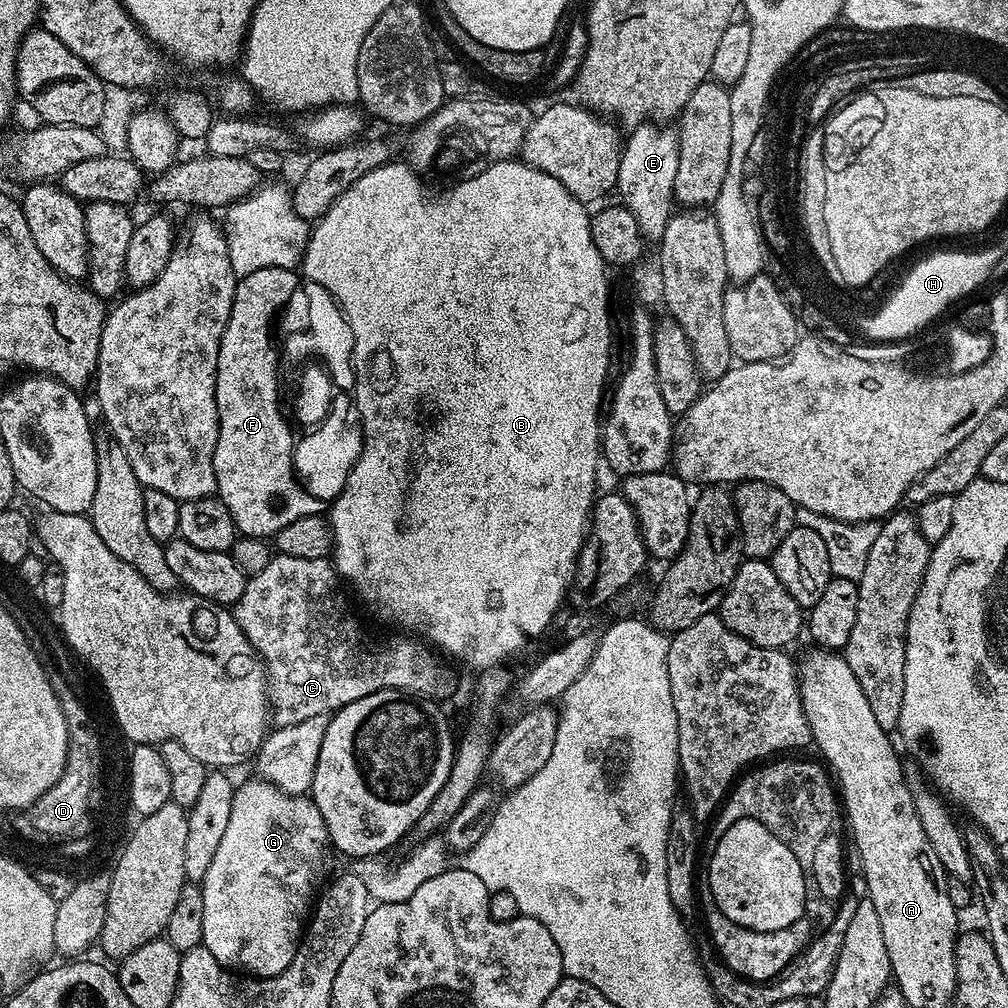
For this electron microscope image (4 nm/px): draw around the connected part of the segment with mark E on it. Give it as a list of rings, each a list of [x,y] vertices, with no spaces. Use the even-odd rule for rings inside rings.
[[[645,122],[631,129],[632,136],[623,141],[615,191],[620,192],[623,207],[638,218],[640,233],[645,241],[659,242],[664,238],[666,222],[674,215],[674,178],[678,174],[680,137],[668,126]]]

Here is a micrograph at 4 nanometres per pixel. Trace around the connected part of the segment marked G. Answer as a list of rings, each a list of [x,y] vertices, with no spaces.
[[[261,778],[241,783],[236,789],[234,802],[231,803],[229,825],[226,826],[225,836],[221,839],[221,845],[218,846],[217,853],[214,854],[214,859],[210,862],[210,870],[206,870],[206,878],[202,881],[202,938],[204,939],[202,946],[206,950],[210,950],[210,954],[214,954],[214,958],[223,968],[237,974],[247,974],[252,978],[259,977],[261,974],[274,976],[282,974],[282,970],[290,966],[290,962],[300,947],[302,933],[305,931],[306,921],[309,919],[310,909],[314,904],[314,897],[321,887],[320,879],[324,876],[324,867],[328,864],[326,852],[329,852],[329,846],[330,841],[325,820],[311,797],[292,796],[273,785],[271,781]]]

